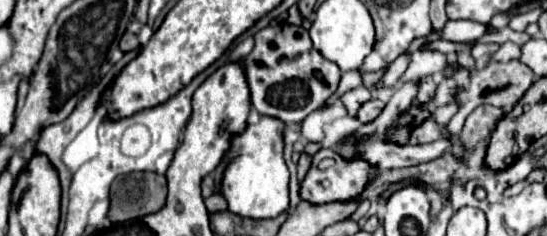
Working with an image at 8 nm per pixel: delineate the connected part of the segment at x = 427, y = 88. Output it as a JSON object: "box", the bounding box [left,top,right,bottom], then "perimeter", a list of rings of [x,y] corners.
{"box":[417,76,437,104],"perimeter":[[[425,76],[425,78],[419,82],[417,102],[419,102],[419,104],[427,104],[427,102],[431,102],[433,96],[435,96],[435,90],[437,90],[437,86],[435,86],[433,78],[431,78],[431,76]]]}

